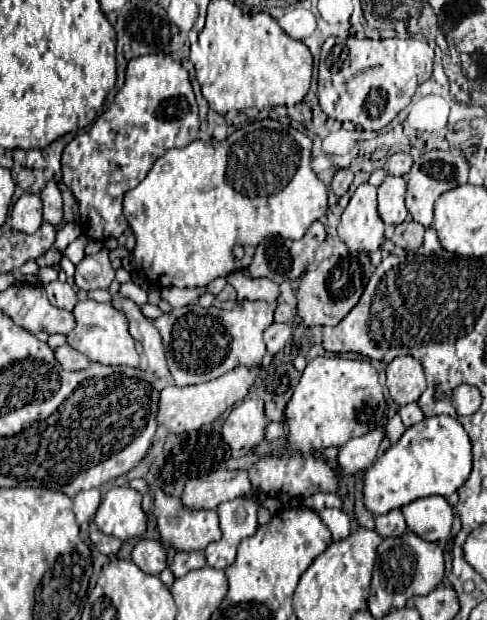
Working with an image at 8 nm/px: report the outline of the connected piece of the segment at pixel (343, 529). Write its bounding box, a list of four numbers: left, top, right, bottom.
[316,508,352,542]

